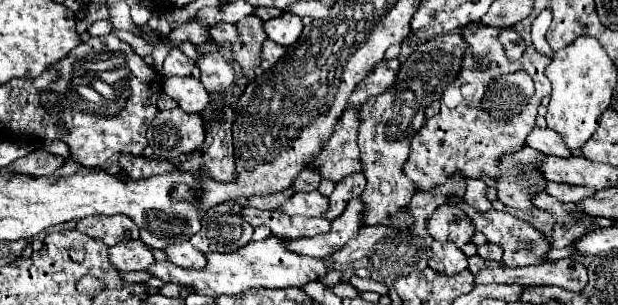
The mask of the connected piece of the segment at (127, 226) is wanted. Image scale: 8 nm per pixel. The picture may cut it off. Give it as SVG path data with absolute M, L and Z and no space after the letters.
M115 215L115 217L85 217L77 223L77 231L101 239L109 247L115 243L121 243L125 239L139 239L137 225L125 217L125 215Z

